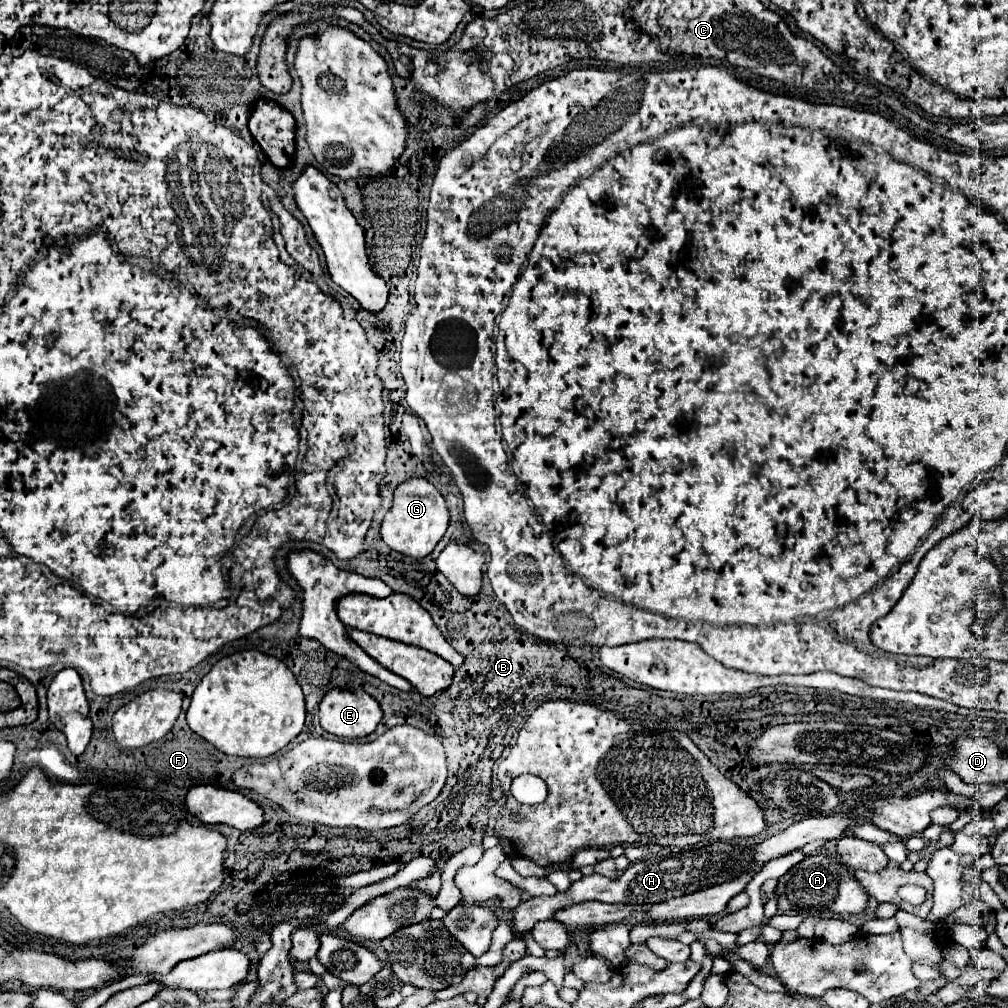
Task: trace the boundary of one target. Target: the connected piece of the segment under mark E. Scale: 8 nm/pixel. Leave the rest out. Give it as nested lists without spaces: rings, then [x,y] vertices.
[[[329,690],[319,704],[323,730],[339,738],[363,738],[381,722],[381,706],[365,690]]]

